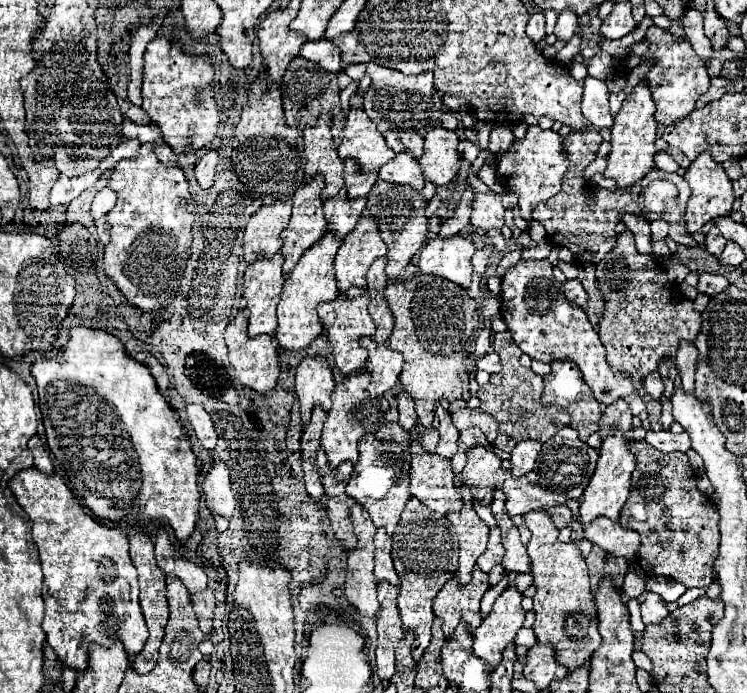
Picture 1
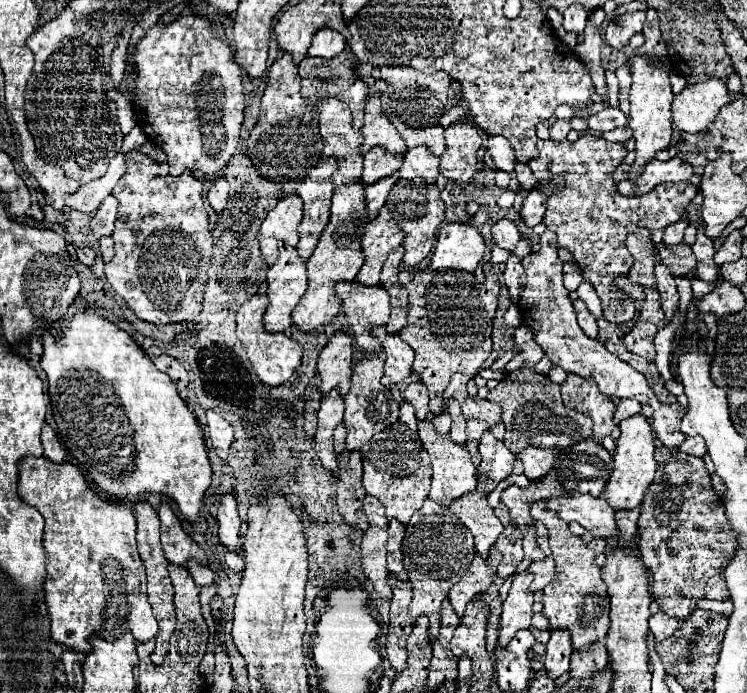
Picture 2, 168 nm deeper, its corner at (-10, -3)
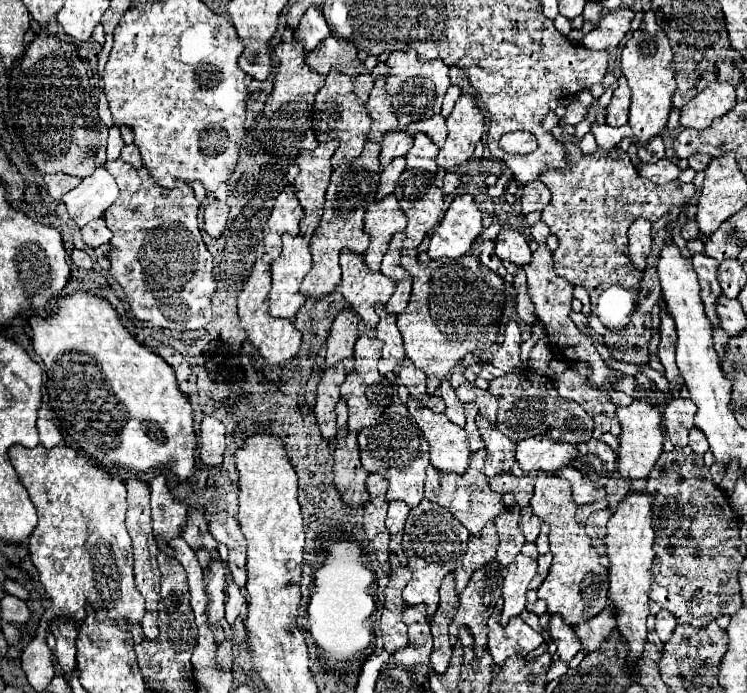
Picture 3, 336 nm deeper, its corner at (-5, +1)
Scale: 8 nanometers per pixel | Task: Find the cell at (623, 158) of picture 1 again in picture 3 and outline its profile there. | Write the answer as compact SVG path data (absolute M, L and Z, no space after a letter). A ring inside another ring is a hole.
M647 11L643 23L633 31L631 39L621 51L621 73L629 81L631 89L631 109L629 109L629 127L633 129L639 147L645 147L653 137L667 131L667 119L671 111L671 97L675 91L675 67L673 53L669 47L667 35L655 21L653 11Z

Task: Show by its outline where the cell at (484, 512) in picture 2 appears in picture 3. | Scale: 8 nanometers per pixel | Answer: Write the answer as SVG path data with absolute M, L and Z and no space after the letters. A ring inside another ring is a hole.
M477 451L471 455L471 467L465 471L465 475L455 475L455 473L441 473L435 467L427 467L427 479L425 479L425 497L437 505L443 505L453 513L455 519L459 519L471 535L479 535L481 529L497 519L497 515L503 511L503 501L499 493L493 493L489 489L487 477L483 473L483 451Z

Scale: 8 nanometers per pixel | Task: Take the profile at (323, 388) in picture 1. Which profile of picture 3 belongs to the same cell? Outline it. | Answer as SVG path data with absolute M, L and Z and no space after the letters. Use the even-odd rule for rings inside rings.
M341 311L327 337L327 355L325 365L333 367L335 363L343 363L347 367L347 373L353 371L353 345L357 341L357 323L359 319L351 311Z

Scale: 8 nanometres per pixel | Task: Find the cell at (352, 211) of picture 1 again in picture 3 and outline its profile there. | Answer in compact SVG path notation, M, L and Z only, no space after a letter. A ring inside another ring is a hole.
M397 157L393 159L381 173L381 181L379 181L379 191L377 191L377 197L375 201L381 201L385 195L393 193L395 185L397 185L397 179L399 175L405 171L405 157Z

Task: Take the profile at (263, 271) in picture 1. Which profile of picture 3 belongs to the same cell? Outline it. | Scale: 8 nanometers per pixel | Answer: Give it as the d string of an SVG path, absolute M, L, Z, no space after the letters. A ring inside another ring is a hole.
M283 235L283 251L271 263L271 293L269 315L279 319L293 319L305 299L299 293L303 277L309 273L311 253L309 241L303 237Z

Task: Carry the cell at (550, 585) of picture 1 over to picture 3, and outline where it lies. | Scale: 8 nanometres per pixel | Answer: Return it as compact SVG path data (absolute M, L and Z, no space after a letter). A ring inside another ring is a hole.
M541 471L531 497L531 509L541 521L549 523L549 543L553 553L549 575L537 589L539 599L547 603L547 611L551 615L561 615L561 619L567 621L571 627L593 619L607 605L609 579L607 569L599 563L599 555L591 545L591 537L587 537L583 525L575 521L577 505L571 497L571 485Z

